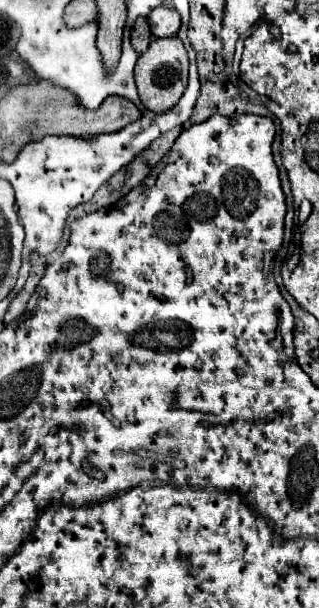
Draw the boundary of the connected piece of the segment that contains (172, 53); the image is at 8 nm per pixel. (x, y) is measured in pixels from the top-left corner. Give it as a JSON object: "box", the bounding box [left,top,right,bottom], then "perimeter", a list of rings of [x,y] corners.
{"box":[135,36,189,114],"perimeter":[[[177,36],[155,38],[149,44],[149,48],[139,56],[135,66],[135,82],[137,82],[137,90],[143,106],[159,114],[165,110],[171,110],[187,88],[187,78],[189,78],[187,70],[189,70],[189,60],[187,60],[187,50],[183,42]]]}

